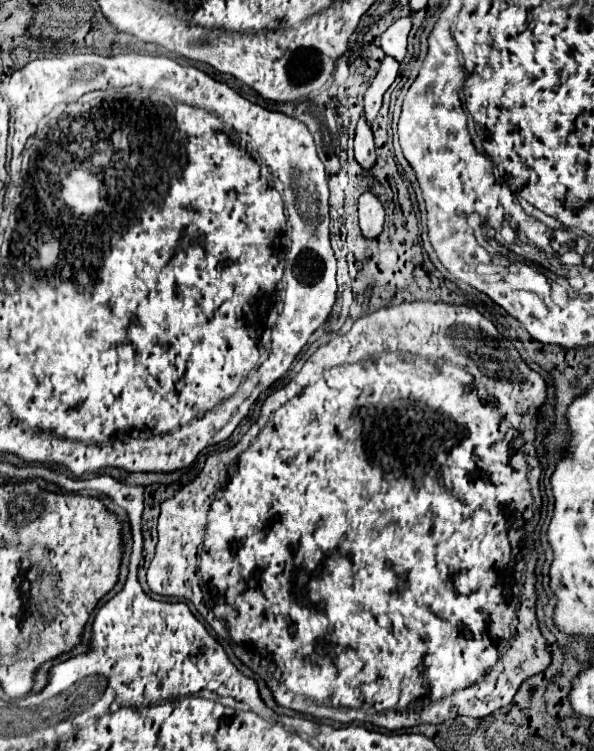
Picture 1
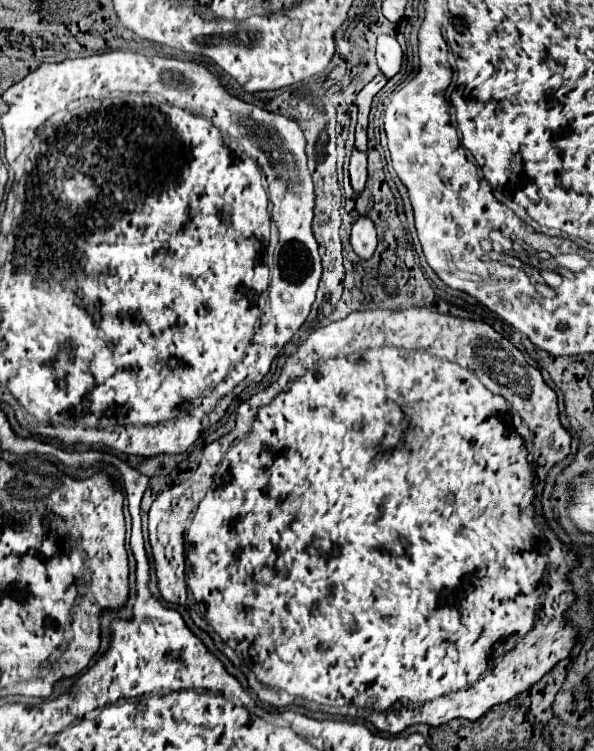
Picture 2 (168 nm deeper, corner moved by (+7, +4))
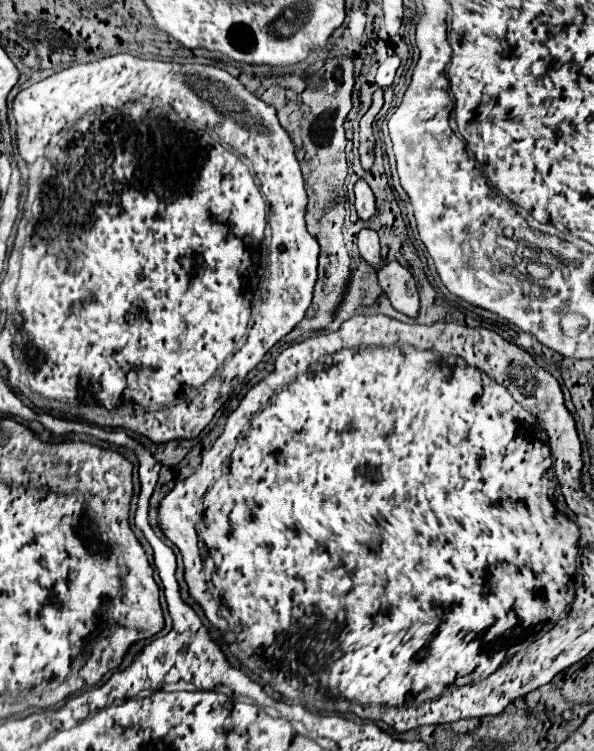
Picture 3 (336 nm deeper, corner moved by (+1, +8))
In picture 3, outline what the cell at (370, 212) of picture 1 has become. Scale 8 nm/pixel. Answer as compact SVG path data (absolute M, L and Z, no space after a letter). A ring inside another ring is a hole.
M363 228L357 236L357 246L359 246L359 252L361 256L379 270L379 262L381 262L381 256L379 256L379 234L371 228Z

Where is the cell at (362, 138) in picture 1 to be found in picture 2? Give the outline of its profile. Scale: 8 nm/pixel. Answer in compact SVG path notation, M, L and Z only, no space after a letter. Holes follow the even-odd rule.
M355 150L349 162L349 178L355 194L361 194L365 190L365 180L367 180L367 154Z

